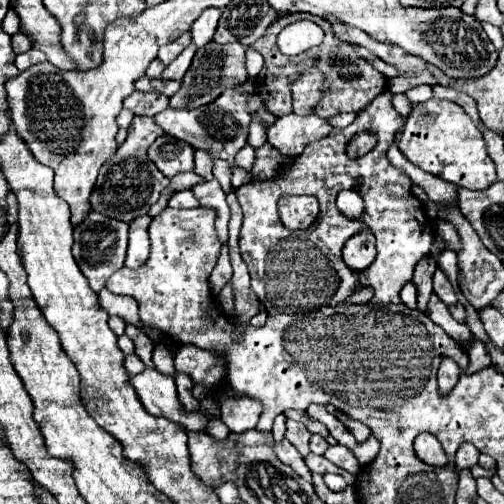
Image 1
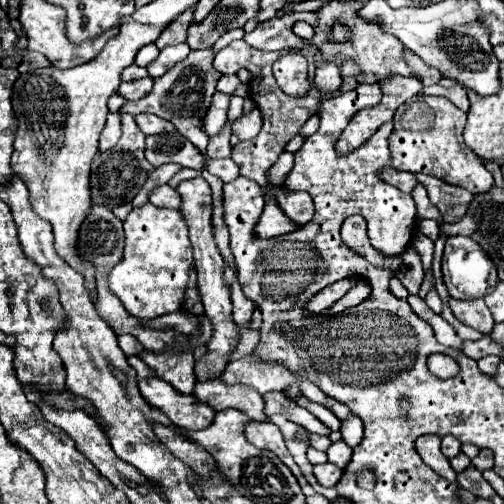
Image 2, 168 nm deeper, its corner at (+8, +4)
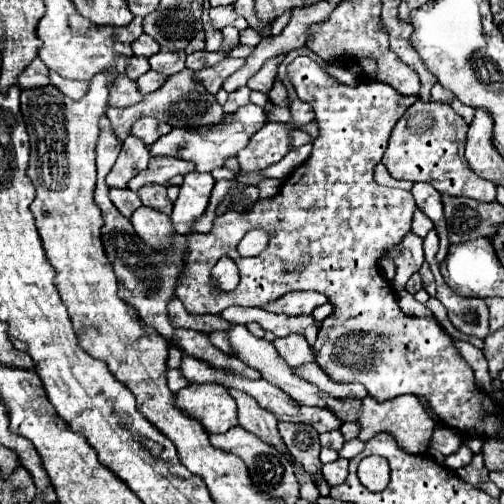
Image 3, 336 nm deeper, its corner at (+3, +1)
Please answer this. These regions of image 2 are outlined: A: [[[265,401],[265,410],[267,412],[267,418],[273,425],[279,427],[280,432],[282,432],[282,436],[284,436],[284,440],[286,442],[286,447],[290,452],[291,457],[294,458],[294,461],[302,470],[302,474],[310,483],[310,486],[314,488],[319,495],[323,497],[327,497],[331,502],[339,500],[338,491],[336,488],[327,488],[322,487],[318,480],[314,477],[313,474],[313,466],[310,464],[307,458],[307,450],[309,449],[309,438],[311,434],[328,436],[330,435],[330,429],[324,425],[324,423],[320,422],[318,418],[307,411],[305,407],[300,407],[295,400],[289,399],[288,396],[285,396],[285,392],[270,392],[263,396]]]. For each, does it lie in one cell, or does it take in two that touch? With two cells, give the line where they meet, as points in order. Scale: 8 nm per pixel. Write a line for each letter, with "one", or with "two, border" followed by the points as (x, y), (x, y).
A: two, border (268, 419), (274, 413), (278, 413), (296, 422), (311, 433)

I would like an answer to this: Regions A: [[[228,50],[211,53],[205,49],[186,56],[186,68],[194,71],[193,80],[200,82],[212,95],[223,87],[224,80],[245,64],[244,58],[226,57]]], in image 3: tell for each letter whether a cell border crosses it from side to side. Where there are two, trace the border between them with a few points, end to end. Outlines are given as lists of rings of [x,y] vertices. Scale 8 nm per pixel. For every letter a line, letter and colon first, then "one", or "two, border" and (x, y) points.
A: two, border (225, 57), (212, 65), (206, 65), (194, 71)

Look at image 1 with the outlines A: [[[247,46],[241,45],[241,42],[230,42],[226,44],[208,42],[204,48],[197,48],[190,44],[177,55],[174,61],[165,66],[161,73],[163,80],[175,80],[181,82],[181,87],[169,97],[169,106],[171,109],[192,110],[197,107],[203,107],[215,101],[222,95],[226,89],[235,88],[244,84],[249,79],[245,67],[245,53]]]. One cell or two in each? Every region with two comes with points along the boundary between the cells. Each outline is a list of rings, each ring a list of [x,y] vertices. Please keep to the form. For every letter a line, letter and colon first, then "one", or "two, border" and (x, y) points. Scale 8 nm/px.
A: two, border (197, 48), (187, 71), (180, 79), (181, 81)

